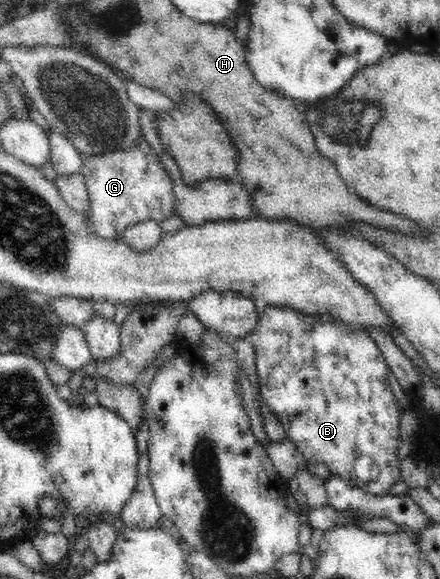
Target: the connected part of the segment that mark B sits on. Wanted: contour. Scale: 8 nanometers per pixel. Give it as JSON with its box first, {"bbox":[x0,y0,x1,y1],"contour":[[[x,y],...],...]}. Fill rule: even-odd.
{"bbox":[248,305,402,498],"contour":[[[267,305],[261,307],[260,320],[258,321],[258,328],[248,337],[254,351],[256,351],[256,367],[258,367],[259,385],[262,389],[262,398],[266,402],[270,411],[278,417],[278,422],[282,423],[284,431],[286,431],[287,438],[290,442],[294,443],[294,446],[304,455],[308,464],[324,464],[328,470],[332,473],[331,476],[342,477],[342,479],[352,483],[358,490],[362,490],[366,495],[376,496],[382,498],[388,496],[392,486],[396,482],[402,482],[400,475],[400,460],[398,457],[398,445],[401,443],[400,439],[400,426],[401,426],[401,407],[399,406],[392,388],[388,383],[388,364],[386,363],[386,357],[380,350],[380,347],[376,345],[376,342],[371,339],[367,334],[361,334],[361,332],[352,332],[351,328],[344,327],[343,324],[335,323],[334,319],[318,318],[301,311],[294,310],[290,307],[276,307]],[[362,454],[368,454],[370,458],[378,465],[380,473],[377,479],[363,483],[358,477],[356,477],[353,471],[354,462],[358,456]]]}

